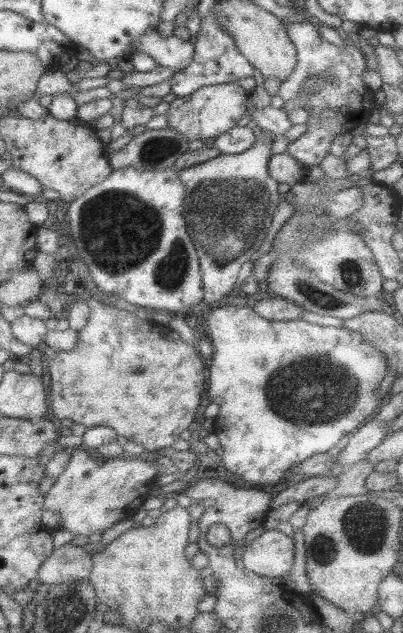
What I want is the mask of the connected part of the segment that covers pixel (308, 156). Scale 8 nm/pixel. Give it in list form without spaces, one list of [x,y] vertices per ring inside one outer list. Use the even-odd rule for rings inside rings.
[[[306,21],[290,23],[285,26],[287,37],[294,45],[296,50],[296,64],[286,80],[282,80],[278,85],[276,95],[283,102],[292,100],[303,87],[303,84],[314,75],[332,72],[330,80],[321,84],[317,90],[311,92],[311,97],[303,106],[308,112],[309,117],[307,129],[302,132],[300,137],[288,143],[284,153],[288,153],[301,165],[318,165],[322,158],[328,154],[329,144],[338,134],[350,132],[354,125],[366,124],[370,115],[370,110],[374,108],[374,90],[368,88],[362,80],[364,69],[367,68],[360,48],[357,44],[334,45],[320,38],[315,24]]]

